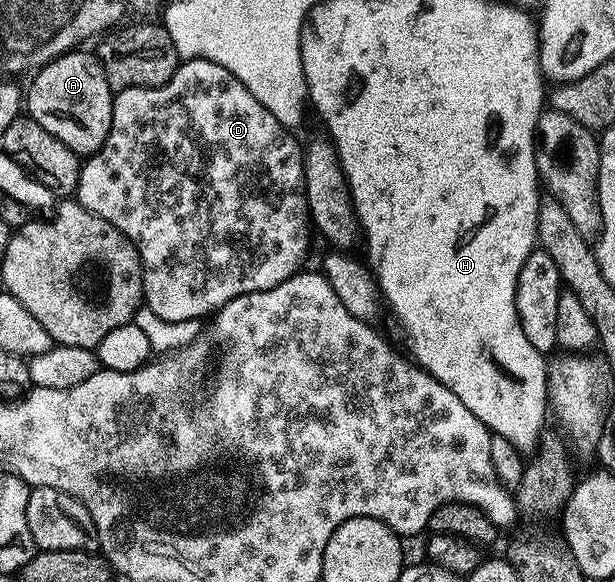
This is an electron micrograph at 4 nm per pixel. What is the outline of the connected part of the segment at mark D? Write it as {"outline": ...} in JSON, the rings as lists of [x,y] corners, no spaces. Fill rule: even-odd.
{"outline":[[[201,57],[181,60],[174,75],[165,85],[153,89],[122,89],[113,96],[112,118],[106,143],[102,143],[99,151],[91,154],[81,164],[74,197],[82,207],[86,207],[86,211],[106,219],[106,223],[122,231],[122,235],[126,235],[136,244],[140,268],[144,270],[143,304],[158,319],[182,321],[207,318],[242,295],[278,287],[278,283],[290,279],[303,266],[300,264],[303,263],[304,252],[308,249],[310,218],[308,201],[304,198],[304,150],[301,142],[296,142],[292,136],[282,123],[278,123],[278,119],[274,119],[270,110],[262,107],[262,103],[258,103],[258,99],[254,99],[254,95],[246,91],[241,81],[234,79],[234,75],[226,71],[226,67],[218,67],[218,63],[210,63]]]}

